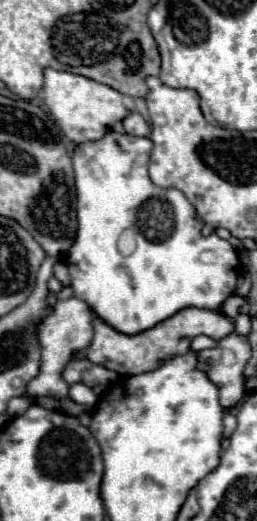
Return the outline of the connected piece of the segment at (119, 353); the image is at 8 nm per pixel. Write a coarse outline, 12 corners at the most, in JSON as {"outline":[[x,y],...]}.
{"outline":[[183,308],[143,334],[95,318],[87,358],[121,376],[151,372],[187,354],[195,336],[221,340],[235,322]]}

